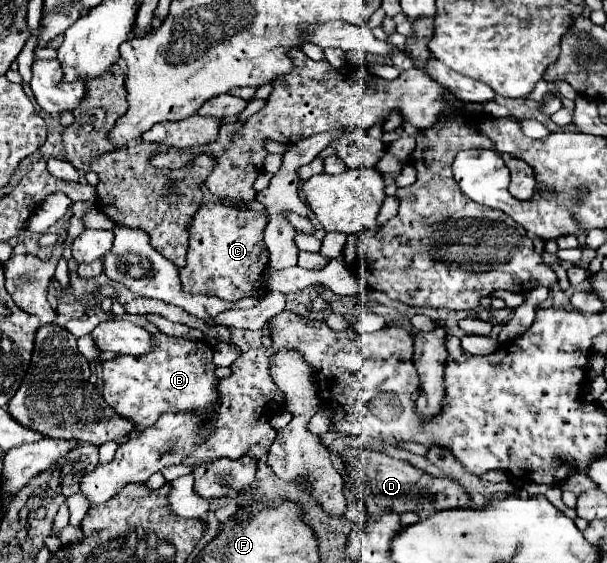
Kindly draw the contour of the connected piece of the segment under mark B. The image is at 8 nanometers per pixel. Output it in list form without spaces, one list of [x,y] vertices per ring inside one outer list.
[[[162,332],[154,334],[156,348],[142,356],[118,356],[114,360],[104,362],[104,398],[106,402],[124,418],[130,418],[138,430],[152,426],[166,412],[210,412],[218,406],[218,390],[212,364],[212,346],[204,340],[184,340],[172,338]]]

